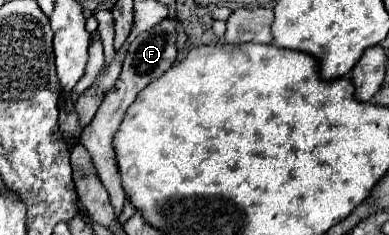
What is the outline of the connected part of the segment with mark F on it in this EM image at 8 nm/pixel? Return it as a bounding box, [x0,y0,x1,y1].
[82,17,176,219]

